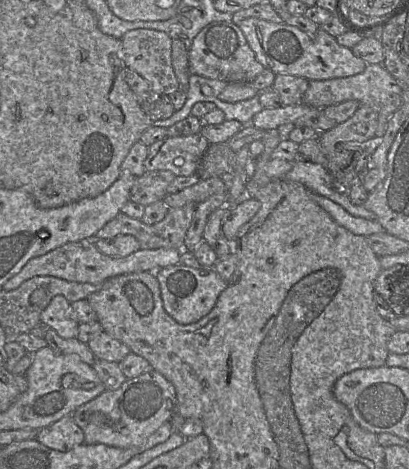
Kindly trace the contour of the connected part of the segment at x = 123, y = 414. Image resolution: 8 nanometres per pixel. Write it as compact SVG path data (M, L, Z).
M151 369L138 377L127 379L116 390L105 390L91 401L79 406L71 415L84 431L86 444L106 444L119 448L141 445L162 424L169 422L176 409L174 385Z

